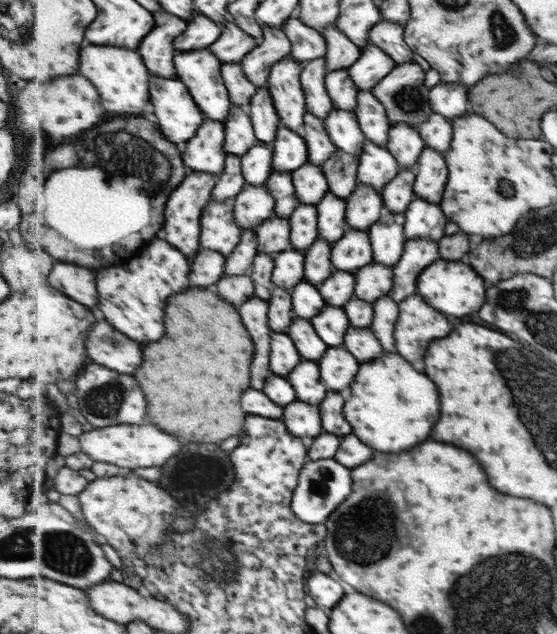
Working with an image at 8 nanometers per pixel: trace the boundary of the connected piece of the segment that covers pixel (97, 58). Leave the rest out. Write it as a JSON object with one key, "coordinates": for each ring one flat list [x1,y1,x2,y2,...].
{"coordinates":[[89,45,81,51,81,73,89,77,101,91,107,111,137,115,143,113,147,103,151,103,151,73,135,49]]}

